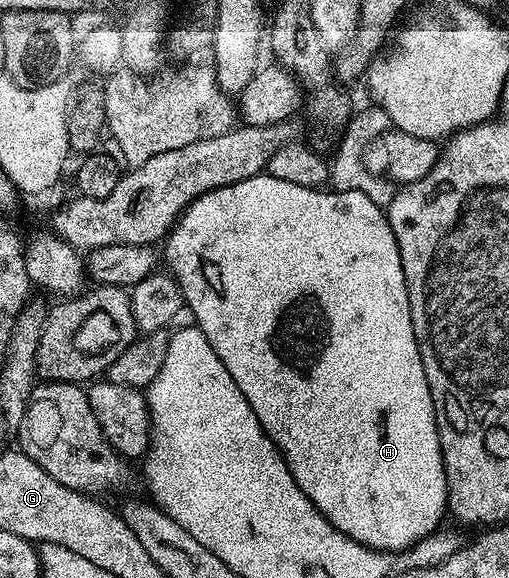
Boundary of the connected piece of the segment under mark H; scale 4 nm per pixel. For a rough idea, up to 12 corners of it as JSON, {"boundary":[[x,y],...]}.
{"boundary":[[263,173],[164,246],[333,527],[448,515],[398,242]]}

